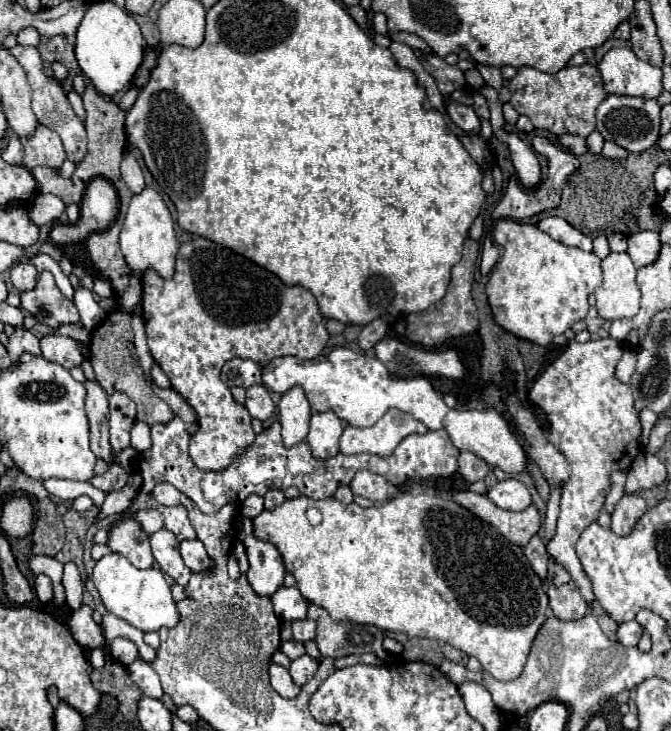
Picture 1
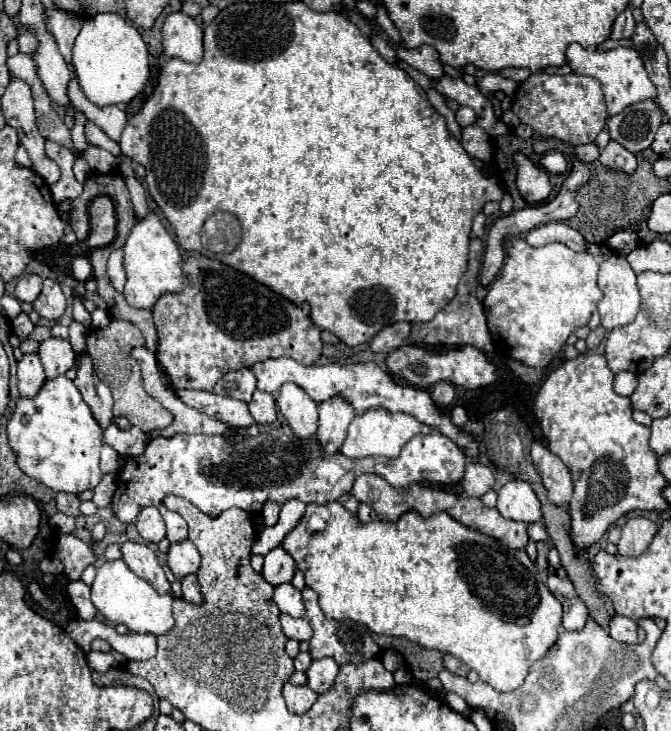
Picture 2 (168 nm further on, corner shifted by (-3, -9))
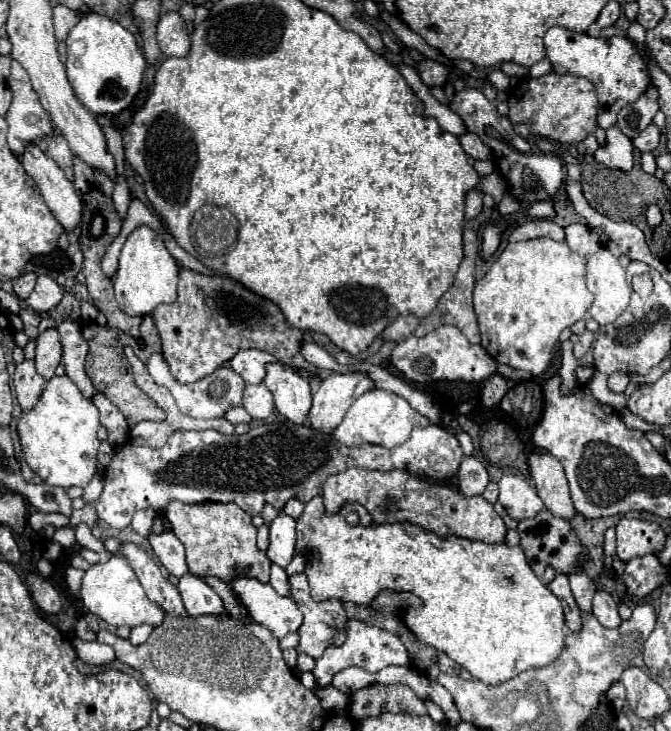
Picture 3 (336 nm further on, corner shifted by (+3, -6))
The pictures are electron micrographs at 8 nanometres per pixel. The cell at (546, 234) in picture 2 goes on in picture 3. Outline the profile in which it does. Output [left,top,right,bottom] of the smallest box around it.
[510,220,564,242]

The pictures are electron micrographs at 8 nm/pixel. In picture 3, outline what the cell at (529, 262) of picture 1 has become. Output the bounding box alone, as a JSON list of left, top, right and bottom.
[474,238,594,376]

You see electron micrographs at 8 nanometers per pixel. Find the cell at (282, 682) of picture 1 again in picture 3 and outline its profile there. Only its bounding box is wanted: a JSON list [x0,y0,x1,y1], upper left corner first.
[314,686,348,714]

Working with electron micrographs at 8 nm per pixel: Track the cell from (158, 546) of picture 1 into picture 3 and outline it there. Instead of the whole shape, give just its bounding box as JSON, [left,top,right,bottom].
[178,572,224,616]

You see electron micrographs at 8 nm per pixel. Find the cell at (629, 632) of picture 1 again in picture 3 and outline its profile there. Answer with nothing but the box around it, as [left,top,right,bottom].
[592,592,622,628]

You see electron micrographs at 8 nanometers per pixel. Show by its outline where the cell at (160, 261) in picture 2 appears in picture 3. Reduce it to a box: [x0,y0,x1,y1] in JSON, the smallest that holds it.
[114,224,178,316]

